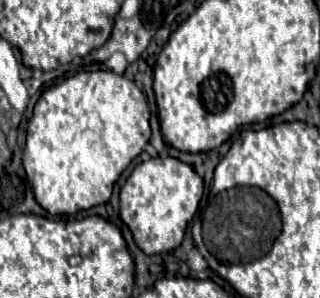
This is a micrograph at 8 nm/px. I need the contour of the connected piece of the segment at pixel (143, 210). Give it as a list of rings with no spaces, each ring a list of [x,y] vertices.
[[[154,157],[134,167],[120,189],[120,217],[146,255],[174,251],[192,221],[202,197],[202,179],[194,169],[174,157]]]

